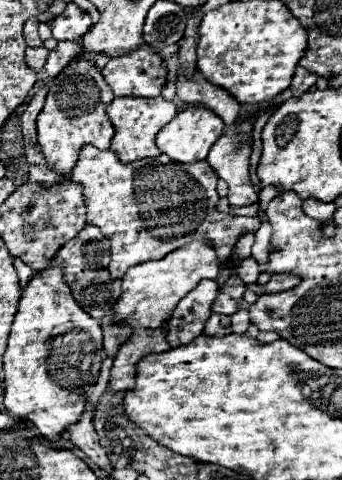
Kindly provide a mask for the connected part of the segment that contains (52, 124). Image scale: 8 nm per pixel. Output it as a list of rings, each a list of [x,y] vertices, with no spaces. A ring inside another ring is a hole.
[[[78,55],[68,67],[64,67],[64,71],[60,71],[58,77],[50,81],[44,109],[36,119],[36,129],[44,157],[56,173],[68,175],[78,159],[78,151],[86,143],[92,143],[100,149],[110,147],[114,127],[106,115],[106,107],[112,99],[112,89],[108,87],[100,69],[90,59],[86,59],[86,55]]]

